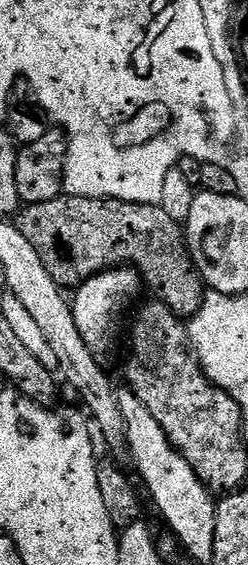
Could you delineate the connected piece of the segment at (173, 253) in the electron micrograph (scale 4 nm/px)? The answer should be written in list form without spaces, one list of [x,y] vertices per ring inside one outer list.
[[[63,194],[55,200],[25,205],[25,207],[17,213],[16,223],[20,234],[24,234],[24,238],[28,238],[28,242],[32,242],[32,250],[36,250],[36,254],[40,254],[40,262],[48,270],[48,274],[52,274],[54,281],[56,281],[59,288],[63,290],[77,290],[81,284],[88,282],[94,276],[99,276],[102,272],[108,272],[110,269],[119,266],[129,266],[142,277],[143,285],[145,285],[147,289],[151,288],[151,290],[158,295],[155,296],[157,303],[167,304],[179,318],[195,316],[200,310],[202,300],[206,297],[207,289],[203,285],[202,276],[199,274],[198,268],[194,265],[193,258],[190,257],[190,248],[186,244],[186,233],[183,225],[177,224],[172,218],[168,218],[168,214],[164,214],[164,210],[158,207],[157,204],[133,204],[132,202],[124,202],[123,200],[84,198],[83,196],[68,196]]]

